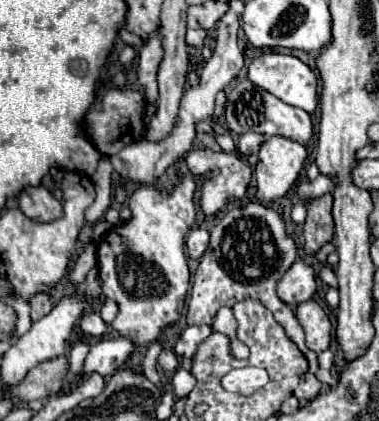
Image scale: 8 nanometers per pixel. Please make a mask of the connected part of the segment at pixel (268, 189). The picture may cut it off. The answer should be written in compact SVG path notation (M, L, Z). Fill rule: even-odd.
M268 136L258 152L256 196L264 202L282 198L296 182L306 160L306 148L284 136Z

